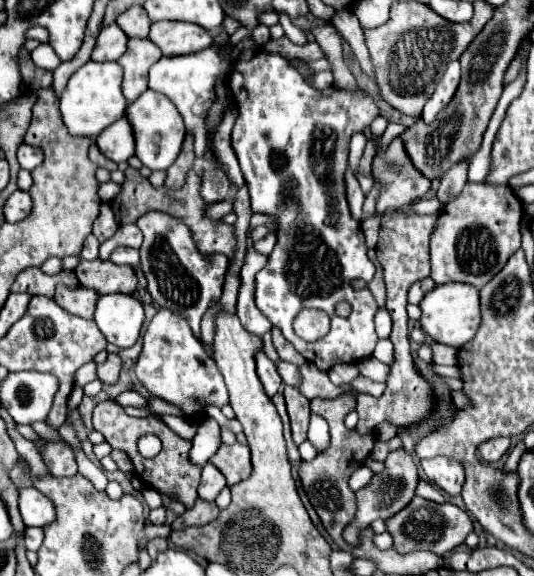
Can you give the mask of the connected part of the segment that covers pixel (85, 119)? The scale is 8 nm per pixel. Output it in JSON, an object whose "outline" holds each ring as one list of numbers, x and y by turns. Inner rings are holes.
{"outline":[[88,61,82,65,68,81,62,99,60,99,60,113,62,119,72,135,92,137,112,125,114,121,122,119,126,113,126,97,122,95,122,67,118,63,94,63]]}

